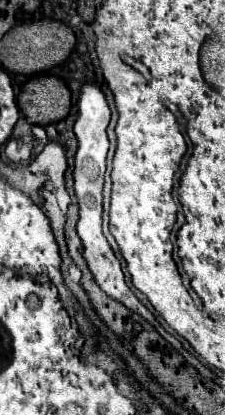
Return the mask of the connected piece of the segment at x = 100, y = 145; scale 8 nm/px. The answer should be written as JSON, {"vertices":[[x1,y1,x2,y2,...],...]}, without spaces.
{"vertices":[[85,85,81,89,81,97,79,97,79,117,75,121,75,135,77,135,77,141,79,141,79,149,77,149,77,155,75,155,75,169,73,169,73,179,75,179,75,195,79,199,79,221,77,221,77,235,83,243,83,257,87,261,87,267,89,271,93,273,95,277,95,283,113,299,123,303,127,309,139,313,147,323,151,323,171,345,177,353,181,355,187,355,189,353,181,347,181,343,169,335,161,325,159,321,153,317,153,313,135,297,135,293,129,289,129,286,125,282,123,277,123,271,121,271,121,263,119,259,115,257,113,249,109,247,107,239,103,237,103,231,101,231,101,215,103,215,103,177,105,177,105,159,107,159,107,151,109,151,109,139,107,139,107,125,109,125,109,105,105,101,105,95,101,93,99,87,93,87,93,85]]}

